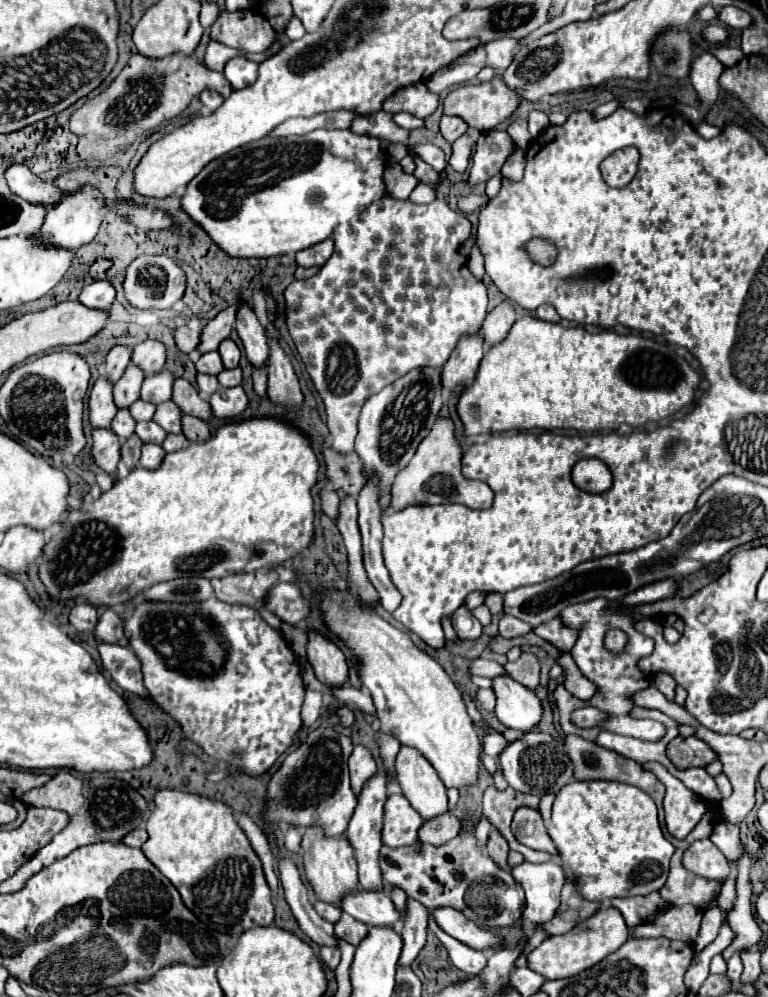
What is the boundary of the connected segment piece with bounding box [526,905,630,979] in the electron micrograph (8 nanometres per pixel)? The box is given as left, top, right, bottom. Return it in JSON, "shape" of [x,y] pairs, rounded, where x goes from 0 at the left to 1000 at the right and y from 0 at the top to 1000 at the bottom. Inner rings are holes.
{"shape":[[[789,908],[784,912],[779,912],[768,922],[755,924],[745,934],[740,934],[737,938],[721,938],[708,942],[685,962],[688,962],[688,970],[695,972],[698,976],[714,980],[714,982],[734,982],[734,980],[745,980],[753,974],[768,972],[773,970],[779,964],[784,964],[786,960],[792,960],[794,956],[799,956],[815,942],[818,942],[820,932],[815,930],[815,926],[810,924],[810,916],[805,916],[805,912]]]}

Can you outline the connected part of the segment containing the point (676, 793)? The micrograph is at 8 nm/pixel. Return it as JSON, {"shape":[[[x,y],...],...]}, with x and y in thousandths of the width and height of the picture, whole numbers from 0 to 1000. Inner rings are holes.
{"shape":[[[841,765],[836,769],[849,773],[857,779],[857,783],[862,783],[867,789],[870,811],[865,811],[865,813],[867,813],[870,834],[883,842],[893,840],[893,836],[898,836],[898,831],[904,831],[904,827],[922,813],[922,807],[917,805],[914,799],[909,799],[909,795],[898,793],[885,781],[872,777],[865,767]]]}

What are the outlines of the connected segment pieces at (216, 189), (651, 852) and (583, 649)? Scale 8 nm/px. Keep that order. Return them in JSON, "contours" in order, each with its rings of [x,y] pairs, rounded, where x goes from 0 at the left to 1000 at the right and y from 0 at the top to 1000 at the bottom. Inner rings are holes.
{"contours":[[[[411,129],[391,137],[341,137],[273,161],[273,165],[245,184],[234,208],[258,222],[273,240],[299,258],[388,254],[427,238],[432,240],[435,234],[458,232],[461,226],[466,226],[477,206],[503,194],[497,182],[500,165],[503,155],[497,153],[492,139],[461,135],[456,131]]],[[[745,783],[734,787],[724,795],[714,836],[727,850],[729,868],[734,872],[742,872],[742,876],[750,880],[753,894],[766,904],[784,906],[799,900],[841,898],[859,892],[867,886],[870,866],[878,856],[878,848],[862,838],[854,817],[854,805],[846,797],[841,797],[826,787],[805,783]]],[[[784,599],[771,601],[771,603],[763,603],[763,605],[753,605],[753,607],[742,607],[737,609],[732,615],[729,615],[729,621],[732,621],[732,627],[742,629],[742,631],[750,631],[753,633],[753,641],[750,641],[750,647],[745,649],[745,659],[750,663],[753,669],[758,669],[758,675],[773,683],[773,687],[779,689],[779,695],[766,701],[766,703],[755,703],[750,701],[747,697],[740,697],[740,693],[727,687],[721,691],[721,703],[727,707],[727,717],[729,717],[729,729],[737,737],[753,737],[758,741],[766,741],[766,743],[776,743],[779,739],[779,733],[784,729],[773,729],[773,731],[753,731],[742,725],[742,715],[753,709],[779,709],[784,713],[792,713],[797,717],[797,721],[792,721],[789,725],[789,731],[799,733],[799,735],[807,735],[807,737],[818,737],[818,739],[831,739],[831,741],[841,741],[841,743],[857,743],[859,741],[859,735],[867,735],[867,729],[857,723],[849,723],[849,721],[823,721],[818,719],[818,713],[823,711],[826,703],[826,695],[836,693],[836,691],[844,691],[846,689],[846,681],[841,675],[833,673],[831,669],[831,661],[839,659],[839,657],[846,657],[849,655],[849,649],[852,649],[852,643],[839,639],[836,635],[831,635],[826,630],[826,619],[823,616],[814,616],[811,614],[794,611],[792,603]],[[792,631],[810,631],[815,633],[818,637],[818,649],[802,657],[802,655],[794,655],[789,649],[786,649],[786,637]]]]}

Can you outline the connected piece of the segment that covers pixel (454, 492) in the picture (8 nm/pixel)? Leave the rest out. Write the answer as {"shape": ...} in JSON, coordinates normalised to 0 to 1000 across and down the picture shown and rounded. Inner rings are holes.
{"shape":[[[570,418],[557,438],[544,446],[542,456],[536,458],[534,466],[518,474],[513,488],[510,488],[510,511],[526,511],[529,507],[542,503],[542,494],[557,494],[557,505],[583,505],[589,498],[594,505],[602,505],[615,511],[635,511],[641,507],[643,494],[641,490],[617,480],[607,480],[602,476],[602,448],[591,436],[591,424],[583,418]]]}

